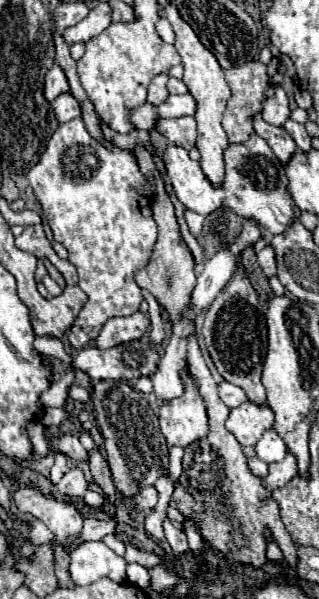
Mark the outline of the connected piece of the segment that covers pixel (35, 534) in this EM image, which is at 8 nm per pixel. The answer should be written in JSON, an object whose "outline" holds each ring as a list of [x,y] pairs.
{"outline":[[[30,520],[30,542],[34,542],[34,544],[48,544],[52,540],[54,540],[52,532],[40,520]]]}

